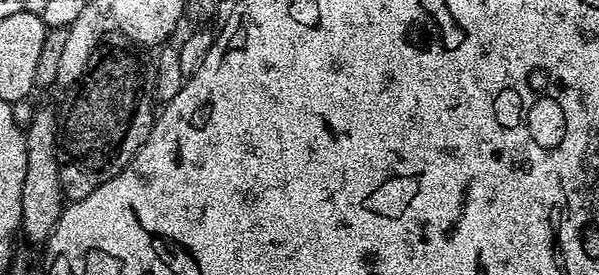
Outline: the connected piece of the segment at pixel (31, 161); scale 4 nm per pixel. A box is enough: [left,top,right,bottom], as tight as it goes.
[20,109,67,247]

